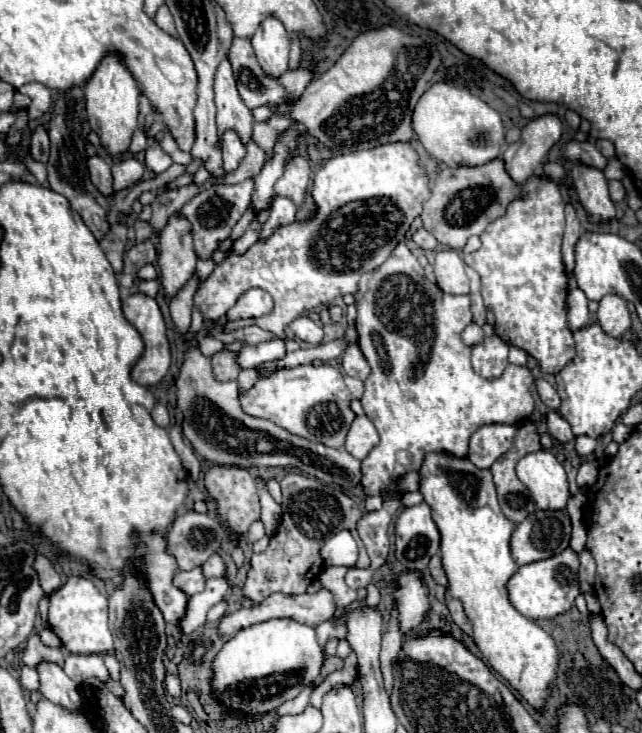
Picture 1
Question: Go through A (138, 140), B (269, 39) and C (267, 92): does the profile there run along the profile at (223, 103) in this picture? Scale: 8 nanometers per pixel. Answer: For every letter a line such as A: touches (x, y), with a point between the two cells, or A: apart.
A: apart
B: apart
C: touches (236, 85)

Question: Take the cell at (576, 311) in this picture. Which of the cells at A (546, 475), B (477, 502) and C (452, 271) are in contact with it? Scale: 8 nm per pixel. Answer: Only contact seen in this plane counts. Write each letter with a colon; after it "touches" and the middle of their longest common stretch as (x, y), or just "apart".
A: apart
B: apart
C: apart

